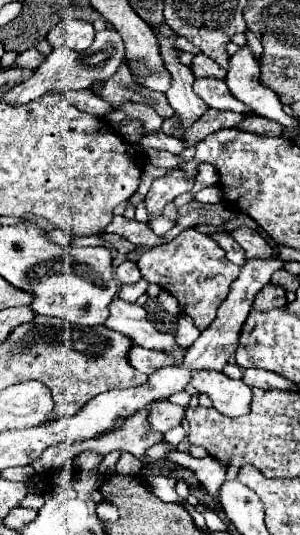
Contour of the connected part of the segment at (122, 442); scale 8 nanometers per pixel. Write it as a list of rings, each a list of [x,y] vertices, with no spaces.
[[[160,401],[151,403],[146,409],[140,411],[140,415],[134,415],[132,419],[128,419],[122,425],[122,429],[108,433],[102,439],[84,441],[84,449],[92,449],[92,451],[102,453],[102,455],[110,453],[110,449],[124,449],[124,451],[130,451],[136,457],[142,457],[148,447],[152,447],[152,445],[156,445],[164,439],[162,433],[152,431],[150,425],[148,425],[150,407],[158,402]]]

